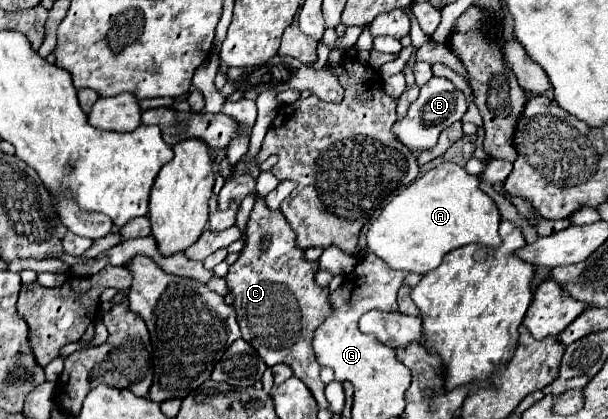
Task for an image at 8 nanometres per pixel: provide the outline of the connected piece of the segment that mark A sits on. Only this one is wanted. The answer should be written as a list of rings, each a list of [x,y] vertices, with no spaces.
[[[443,162],[435,166],[433,170],[425,172],[421,178],[413,180],[409,186],[400,190],[381,210],[379,218],[369,226],[367,230],[367,246],[373,254],[377,254],[381,260],[389,264],[393,270],[407,270],[417,274],[427,274],[429,270],[437,268],[443,260],[443,256],[455,248],[467,246],[467,244],[479,244],[487,248],[499,248],[499,222],[501,214],[497,204],[489,194],[481,190],[479,176],[467,174],[463,166]]]

